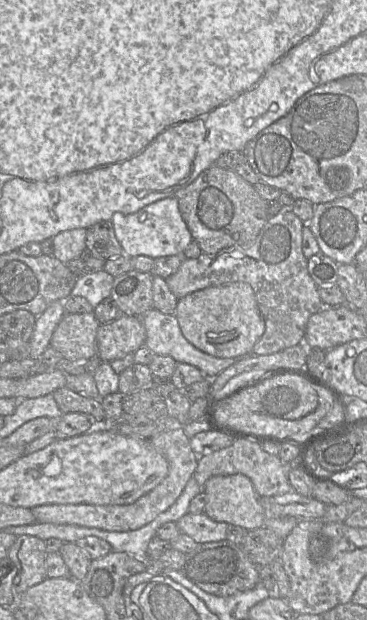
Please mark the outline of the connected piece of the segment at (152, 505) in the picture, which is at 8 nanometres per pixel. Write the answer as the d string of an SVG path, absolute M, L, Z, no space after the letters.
M183 429L161 433L150 440L151 445L168 462L168 474L153 490L129 505L89 505L89 504L46 504L31 509L37 523L54 525L77 525L105 531L126 532L142 528L159 514L170 508L183 492L193 476L198 457L192 451L190 439Z

